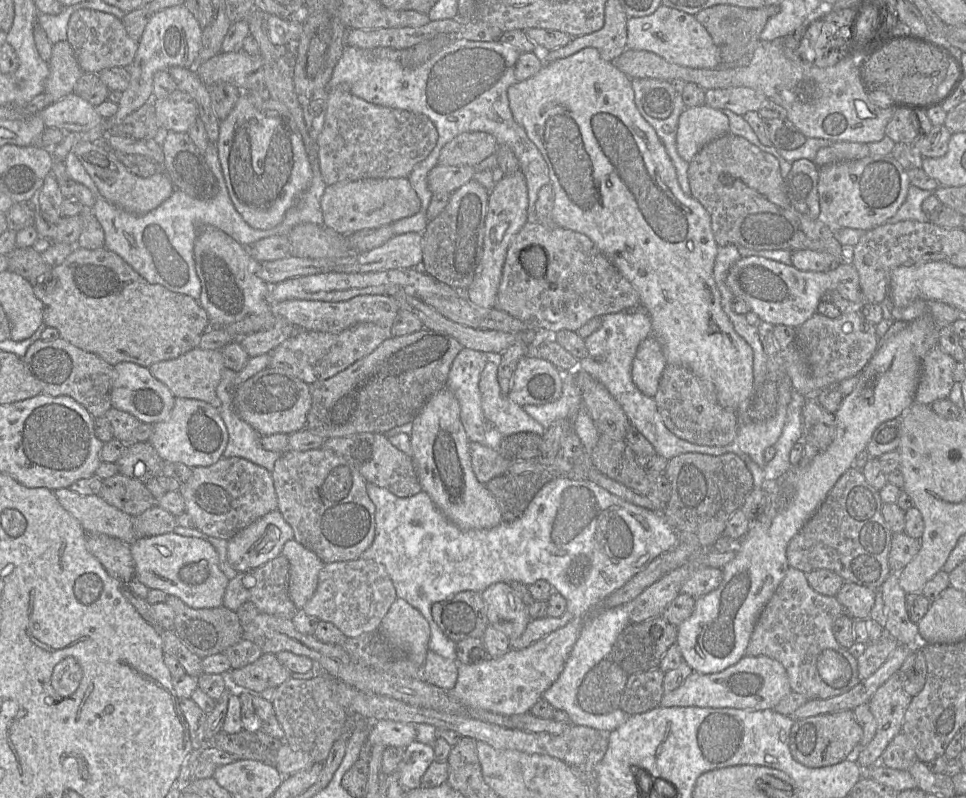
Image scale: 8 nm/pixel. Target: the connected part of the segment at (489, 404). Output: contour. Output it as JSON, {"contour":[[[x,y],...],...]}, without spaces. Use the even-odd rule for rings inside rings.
{"contour":[[[501,355],[490,356],[479,380],[481,406],[486,421],[500,436],[531,432],[542,437],[546,429],[530,417],[521,406],[501,393],[497,378]]]}

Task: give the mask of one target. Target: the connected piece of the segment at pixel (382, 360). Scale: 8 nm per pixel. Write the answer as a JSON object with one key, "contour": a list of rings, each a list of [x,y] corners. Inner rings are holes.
{"contour":[[[426,327],[402,336],[387,338],[370,354],[325,380],[310,385],[311,406],[306,427],[324,439],[349,436],[361,432],[384,434],[386,431],[412,422],[427,400],[446,388],[452,363],[463,346],[452,336]]]}

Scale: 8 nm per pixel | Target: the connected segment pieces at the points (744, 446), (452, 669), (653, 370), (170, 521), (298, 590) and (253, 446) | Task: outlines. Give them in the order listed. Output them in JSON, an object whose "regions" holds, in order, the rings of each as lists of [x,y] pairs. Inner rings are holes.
{"regions":[[[[786,374],[778,385],[776,414],[768,420],[741,424],[733,442],[726,446],[699,445],[698,453],[706,452],[714,456],[734,453],[738,456],[748,455],[760,468],[764,468],[764,451],[774,446],[779,439],[787,415],[787,407],[791,401],[792,383]]],[[[428,650],[425,663],[421,667],[421,680],[449,691],[455,686],[457,677],[458,663],[456,660],[444,658]]],[[[651,334],[641,342],[637,349],[632,362],[632,381],[644,395],[654,398],[666,366],[667,361],[662,345]]],[[[157,505],[133,516],[132,523],[137,538],[170,533],[177,527],[176,516]]],[[[294,538],[285,542],[281,555],[289,561],[289,596],[295,607],[302,609],[317,588],[318,575],[324,563]]],[[[225,367],[216,389],[216,395],[220,400],[219,412],[229,435],[223,457],[244,458],[272,473],[275,462],[283,452],[264,449],[261,445],[262,435],[234,411],[233,391],[235,377],[236,372]]]]}

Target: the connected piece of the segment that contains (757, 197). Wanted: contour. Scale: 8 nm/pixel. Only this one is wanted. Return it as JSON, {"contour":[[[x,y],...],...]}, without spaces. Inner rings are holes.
{"contour":[[[727,132],[706,143],[689,162],[688,180],[691,196],[704,206],[711,217],[711,229],[718,246],[733,244],[753,250],[810,249],[831,254],[838,264],[850,261],[850,254],[846,254],[845,248],[834,237],[831,227],[821,219],[800,213],[791,205],[778,160],[746,138]]]}

